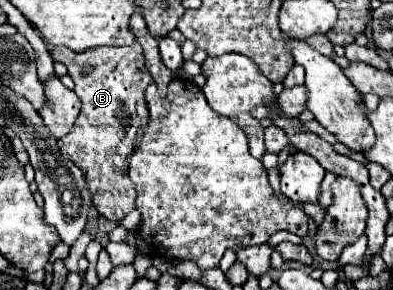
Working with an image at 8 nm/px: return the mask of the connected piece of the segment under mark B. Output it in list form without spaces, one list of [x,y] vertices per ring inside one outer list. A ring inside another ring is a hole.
[[[140,43],[130,47],[96,47],[84,53],[76,53],[68,47],[56,47],[52,51],[54,61],[62,61],[70,69],[74,79],[74,93],[82,101],[80,115],[68,135],[58,139],[60,153],[66,155],[76,167],[82,169],[92,193],[92,205],[102,217],[118,223],[126,213],[134,209],[136,189],[128,177],[128,159],[140,145],[144,125],[148,123],[148,105],[144,99],[146,87],[152,77],[144,65]],[[90,65],[90,73],[84,75],[84,67]]]

